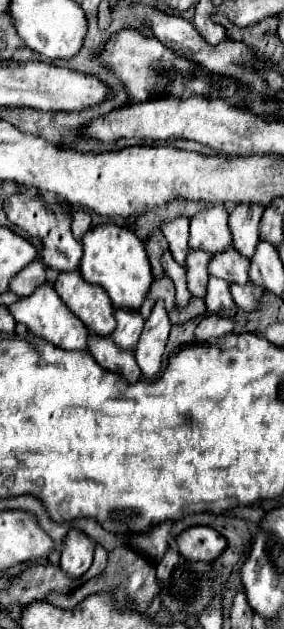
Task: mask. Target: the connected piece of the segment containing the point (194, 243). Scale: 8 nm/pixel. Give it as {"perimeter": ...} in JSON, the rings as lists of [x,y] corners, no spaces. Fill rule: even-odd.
{"perimeter":[[[222,203],[202,209],[190,219],[190,249],[218,255],[232,247],[228,211]]]}

